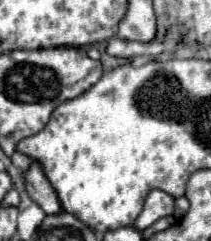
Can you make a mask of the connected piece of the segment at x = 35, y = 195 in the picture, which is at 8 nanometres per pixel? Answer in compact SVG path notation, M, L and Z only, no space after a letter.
M34 163L30 167L30 171L26 173L26 191L28 191L30 199L44 209L46 215L58 215L62 211L56 191L52 189L50 181L44 177L38 163Z

